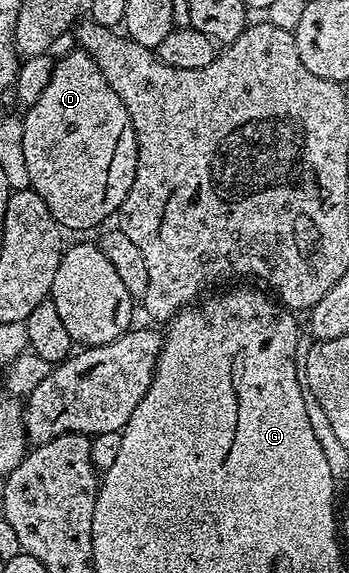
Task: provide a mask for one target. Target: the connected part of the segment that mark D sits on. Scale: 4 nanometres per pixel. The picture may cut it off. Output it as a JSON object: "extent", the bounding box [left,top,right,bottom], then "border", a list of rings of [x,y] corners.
{"extent":[21,50,137,232],"border":[[[72,50],[53,66],[51,82],[43,86],[43,94],[34,104],[24,109],[21,125],[23,126],[23,159],[27,162],[29,187],[47,202],[47,210],[60,224],[62,229],[73,232],[85,232],[96,224],[104,222],[108,216],[116,217],[121,210],[131,182],[135,182],[137,165],[137,139],[127,106],[111,90],[103,70],[86,52]]]}

